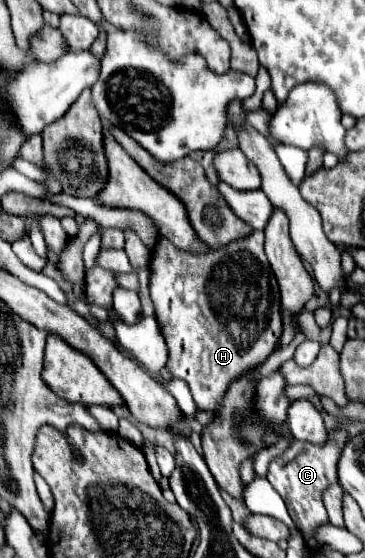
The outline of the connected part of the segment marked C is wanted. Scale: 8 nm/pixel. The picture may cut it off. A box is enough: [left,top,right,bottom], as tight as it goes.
[268,427,348,533]

